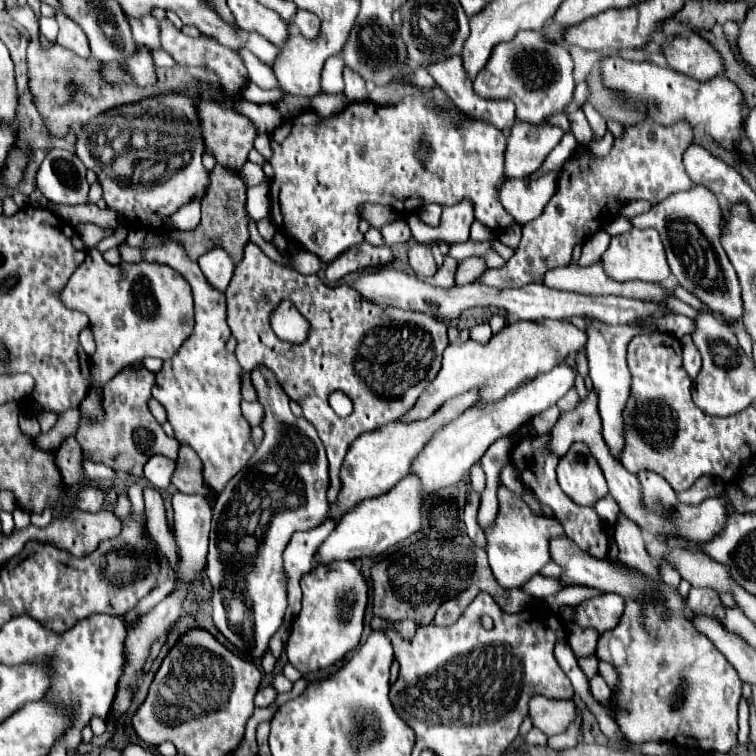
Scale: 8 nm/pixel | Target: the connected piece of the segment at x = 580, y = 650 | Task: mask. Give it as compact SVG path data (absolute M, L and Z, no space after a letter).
M567 624L568 640L577 658L595 655L598 641L597 632L593 629L583 630L576 624Z

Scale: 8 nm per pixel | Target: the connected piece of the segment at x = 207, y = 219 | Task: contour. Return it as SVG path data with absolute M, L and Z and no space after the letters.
M217 164L211 172L211 186L201 202L205 214L203 214L199 228L191 230L191 232L179 232L179 234L175 232L171 236L175 236L185 246L185 252L189 254L191 260L197 260L201 254L209 252L211 248L221 246L237 264L241 260L241 254L243 254L247 242L249 242L249 228L247 228L249 212L245 208L245 202L247 202L247 186L241 180L239 172Z

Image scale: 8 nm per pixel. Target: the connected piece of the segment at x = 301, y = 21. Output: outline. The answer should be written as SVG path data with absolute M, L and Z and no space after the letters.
M299 10L297 14L295 14L295 20L293 20L293 24L299 28L299 32L305 36L305 38L309 38L309 40L313 40L313 38L317 38L317 34L319 34L319 18L315 16L315 14L311 14L311 12L307 12L307 10Z

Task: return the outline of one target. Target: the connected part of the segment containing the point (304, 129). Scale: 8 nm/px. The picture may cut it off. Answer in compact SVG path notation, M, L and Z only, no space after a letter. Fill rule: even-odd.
M437 86L423 88L417 96L407 96L395 106L355 102L333 118L321 118L319 114L307 110L291 120L285 120L285 124L271 134L271 166L275 170L275 176L269 184L271 220L281 234L293 238L303 250L319 256L319 260L325 264L335 260L353 244L363 242L363 234L359 232L359 210L367 202L389 206L397 214L411 214L429 202L453 206L461 200L471 200L475 208L475 220L483 222L495 232L503 232L513 224L513 218L499 202L505 146L507 136L501 130L489 122L473 120L463 114ZM421 138L429 142L425 166L417 158Z

